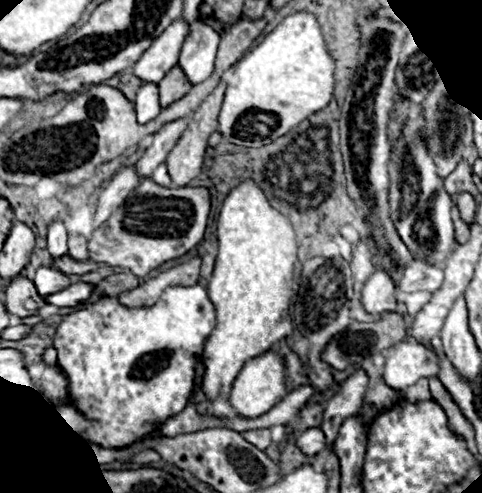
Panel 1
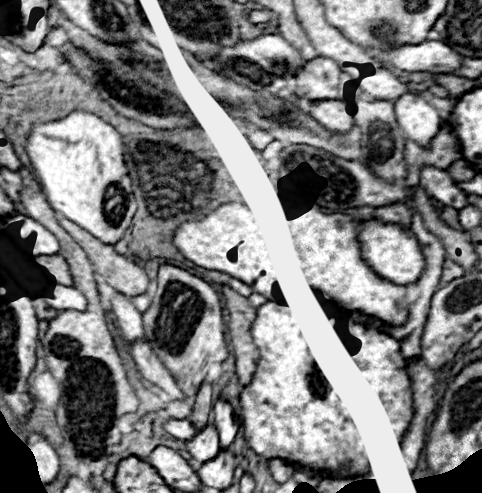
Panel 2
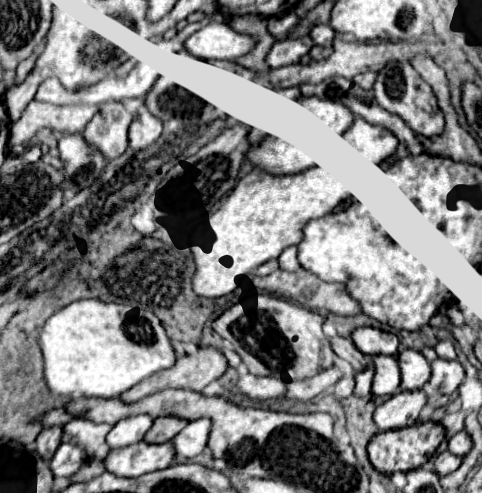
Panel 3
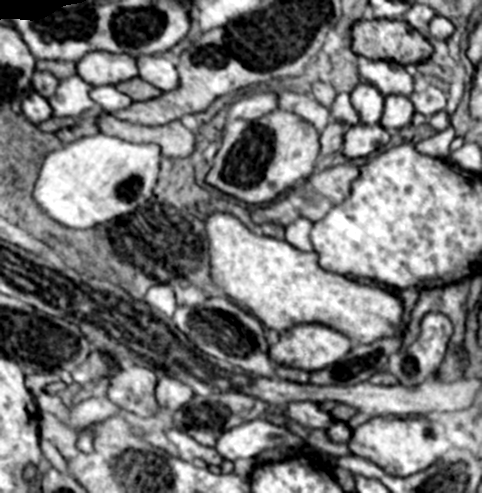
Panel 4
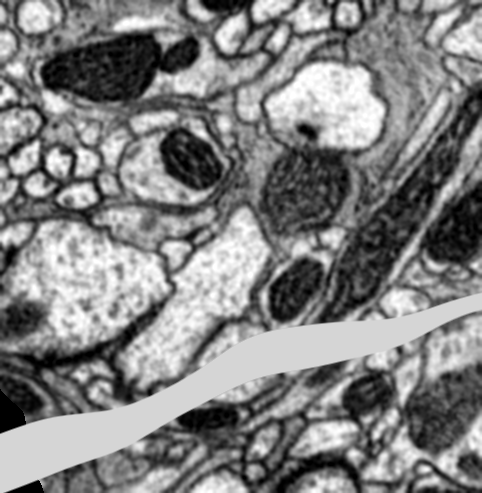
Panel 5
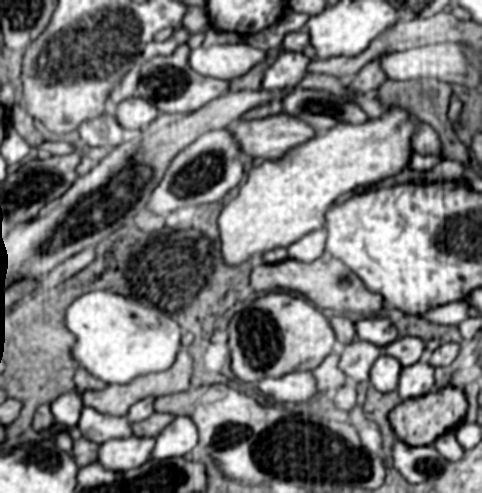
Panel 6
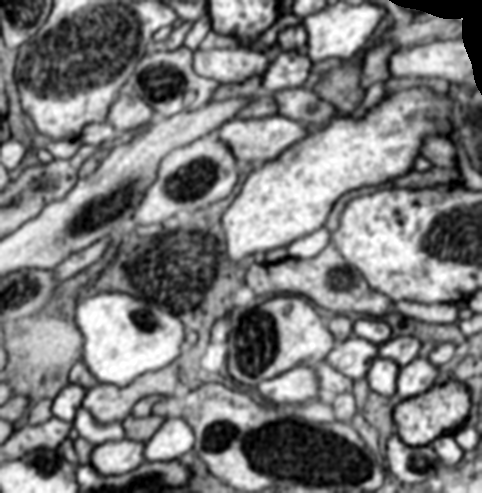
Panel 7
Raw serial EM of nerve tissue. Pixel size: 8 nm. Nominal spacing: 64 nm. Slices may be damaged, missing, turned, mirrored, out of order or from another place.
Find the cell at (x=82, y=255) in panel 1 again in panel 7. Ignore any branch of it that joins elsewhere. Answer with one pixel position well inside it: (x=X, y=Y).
(x=344, y=405)

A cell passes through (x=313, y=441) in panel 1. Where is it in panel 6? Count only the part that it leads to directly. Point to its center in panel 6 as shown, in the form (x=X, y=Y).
(x=295, y=42)

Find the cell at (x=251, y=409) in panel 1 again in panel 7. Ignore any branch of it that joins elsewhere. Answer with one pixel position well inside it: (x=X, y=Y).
(x=251, y=139)

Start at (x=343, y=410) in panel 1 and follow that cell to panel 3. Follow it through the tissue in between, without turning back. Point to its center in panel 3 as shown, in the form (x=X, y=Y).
(x=288, y=53)

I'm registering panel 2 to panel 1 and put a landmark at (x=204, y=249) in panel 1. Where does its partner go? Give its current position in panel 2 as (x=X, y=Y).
(x=225, y=287)

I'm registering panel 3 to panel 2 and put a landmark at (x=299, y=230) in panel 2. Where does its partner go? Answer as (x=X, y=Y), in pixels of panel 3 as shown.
(x=239, y=218)

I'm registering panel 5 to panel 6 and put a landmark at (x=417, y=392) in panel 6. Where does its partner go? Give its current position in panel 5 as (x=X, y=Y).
(x=23, y=150)

